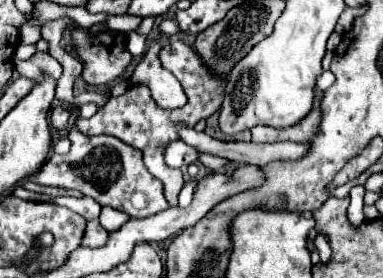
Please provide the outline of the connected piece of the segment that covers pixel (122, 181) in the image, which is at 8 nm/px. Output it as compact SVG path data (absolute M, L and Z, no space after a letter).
M73 124L69 130L71 150L67 154L51 154L51 158L43 164L37 174L31 174L29 180L45 184L45 186L59 186L67 190L79 190L83 196L91 196L101 206L111 206L119 212L125 212L131 220L139 220L145 216L153 216L169 208L169 202L163 194L163 184L157 180L143 164L141 152L133 146L115 140L113 136L85 136L77 132Z

